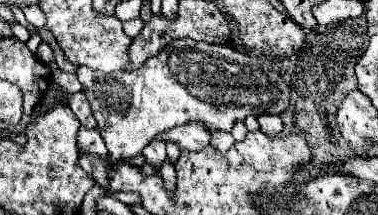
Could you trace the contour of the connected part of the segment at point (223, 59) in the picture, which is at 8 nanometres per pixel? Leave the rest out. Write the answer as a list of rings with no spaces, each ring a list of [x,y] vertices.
[[[192,38],[172,40],[162,52],[148,58],[136,70],[104,74],[104,72],[80,66],[76,68],[74,74],[84,86],[84,94],[98,122],[100,136],[104,138],[104,144],[108,148],[106,156],[81,155],[78,164],[96,180],[102,192],[108,190],[110,170],[114,170],[118,164],[126,160],[140,156],[144,146],[150,144],[156,134],[162,134],[188,120],[202,120],[210,130],[230,132],[236,120],[244,120],[246,116],[260,116],[260,114],[282,114],[290,102],[288,86],[268,62],[262,62],[256,56],[250,56],[228,44],[208,44],[208,42],[196,42]]]

